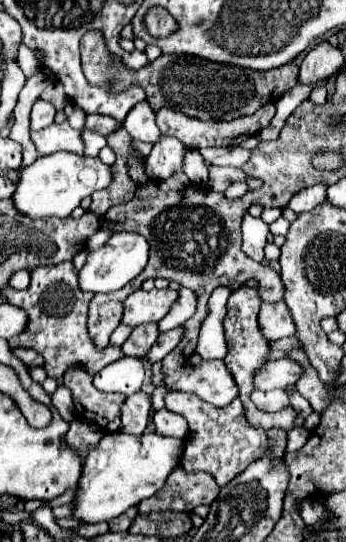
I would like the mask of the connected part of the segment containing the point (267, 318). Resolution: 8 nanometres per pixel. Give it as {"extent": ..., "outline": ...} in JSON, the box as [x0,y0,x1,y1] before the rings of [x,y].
{"extent":[259,301,297,341],"outline":[[[285,301],[277,303],[263,303],[259,311],[259,323],[261,331],[269,341],[295,335],[297,327],[293,323],[293,317],[289,315],[289,307]]]}

